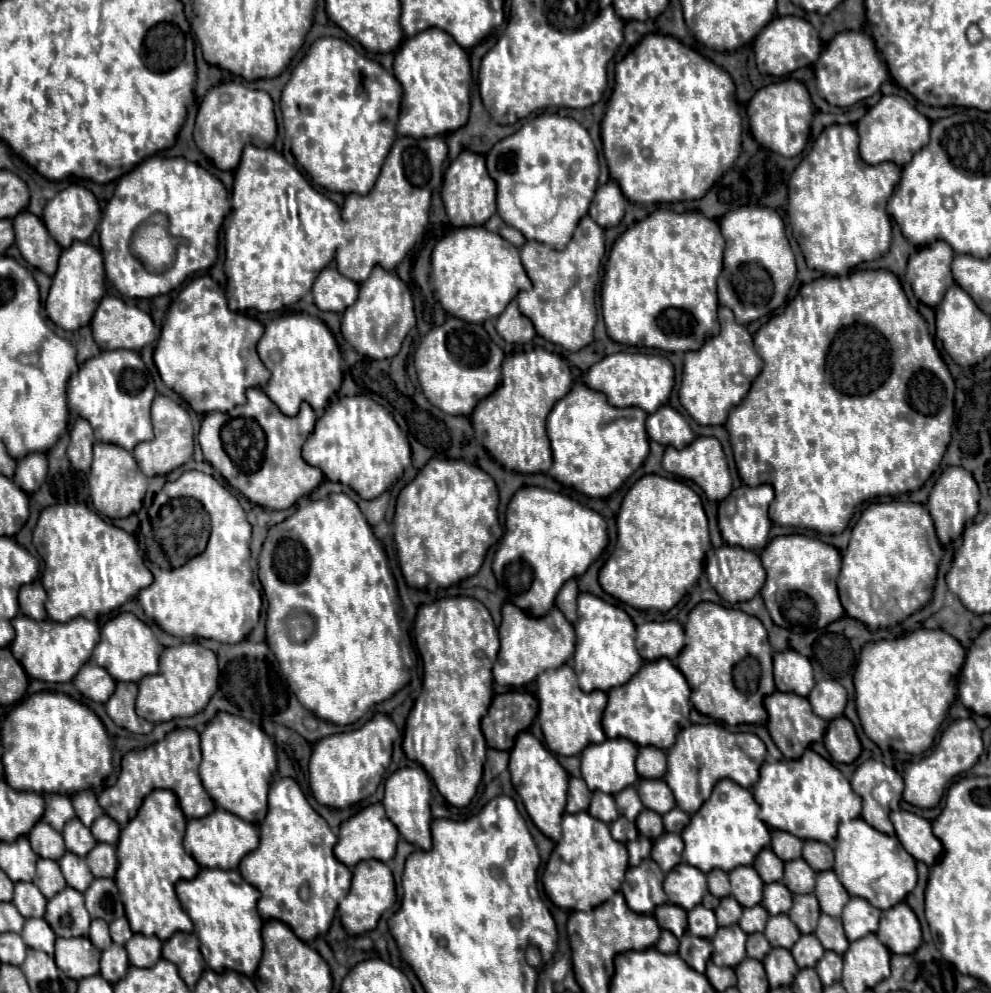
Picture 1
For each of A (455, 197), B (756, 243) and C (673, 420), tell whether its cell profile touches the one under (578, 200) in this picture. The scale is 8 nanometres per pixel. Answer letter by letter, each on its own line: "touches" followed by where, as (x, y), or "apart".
A: touches (494, 180)
B: apart
C: apart

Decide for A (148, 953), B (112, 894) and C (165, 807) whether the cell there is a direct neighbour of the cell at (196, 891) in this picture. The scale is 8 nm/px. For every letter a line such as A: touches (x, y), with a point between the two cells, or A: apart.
A: apart
B: apart
C: touches (178, 899)

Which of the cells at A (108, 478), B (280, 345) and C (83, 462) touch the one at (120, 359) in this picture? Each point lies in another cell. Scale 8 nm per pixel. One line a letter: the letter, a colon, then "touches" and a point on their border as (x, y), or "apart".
A: touches (114, 443)
B: apart
C: touches (90, 425)

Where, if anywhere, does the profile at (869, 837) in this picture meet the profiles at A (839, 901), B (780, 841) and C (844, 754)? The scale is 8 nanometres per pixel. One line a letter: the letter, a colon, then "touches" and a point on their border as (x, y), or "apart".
A: touches (841, 882)
B: apart
C: apart

